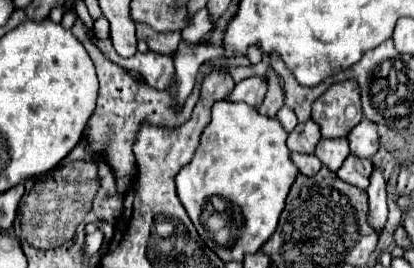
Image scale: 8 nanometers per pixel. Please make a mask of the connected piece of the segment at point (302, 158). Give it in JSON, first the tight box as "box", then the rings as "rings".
{"box":[291,152,323,176],"rings":[[[293,152],[293,154],[291,154],[291,160],[293,160],[293,164],[299,168],[299,172],[305,174],[305,176],[317,174],[319,168],[323,166],[321,160],[319,160],[315,154],[297,154],[297,152]]]}

